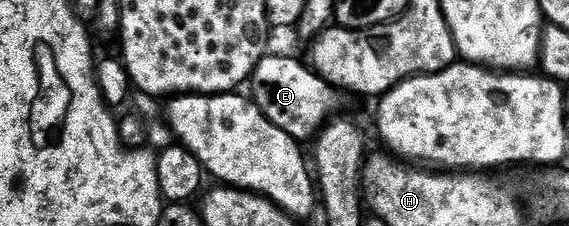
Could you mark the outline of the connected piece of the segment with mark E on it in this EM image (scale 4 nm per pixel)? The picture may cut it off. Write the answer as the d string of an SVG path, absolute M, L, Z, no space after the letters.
M266 54L253 67L251 99L272 124L279 126L279 130L283 130L292 140L312 141L334 115L332 112L338 93L308 63L300 64L293 56L273 55Z

